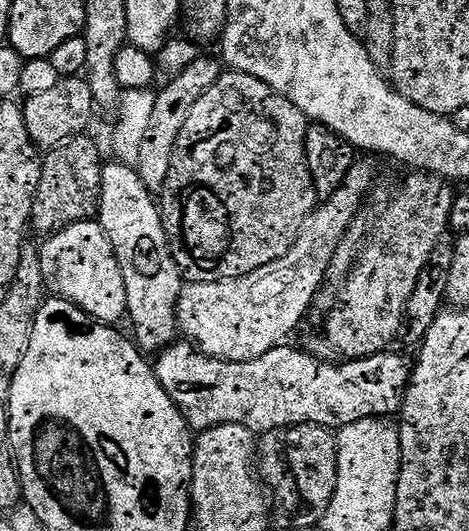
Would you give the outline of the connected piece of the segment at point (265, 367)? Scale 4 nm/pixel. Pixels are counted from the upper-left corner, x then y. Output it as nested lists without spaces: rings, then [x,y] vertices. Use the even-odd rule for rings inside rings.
[[[178,341],[157,352],[152,366],[168,397],[178,406],[186,422],[198,433],[225,423],[246,426],[255,433],[278,431],[281,427],[295,427],[301,423],[341,429],[361,419],[394,417],[401,412],[404,392],[410,385],[411,360],[406,360],[402,355],[383,353],[369,355],[367,359],[342,361],[337,367],[334,363],[325,363],[306,351],[297,351],[290,346],[273,347],[268,353],[264,353],[264,357],[252,361],[229,363],[223,359],[209,359],[189,342]]]

